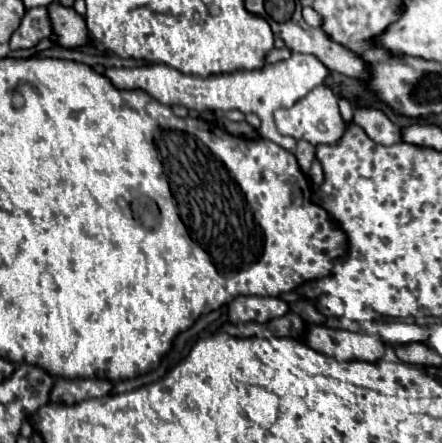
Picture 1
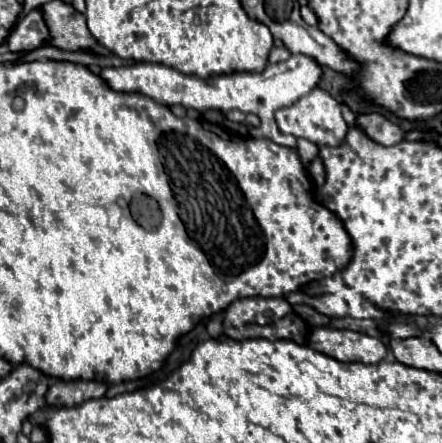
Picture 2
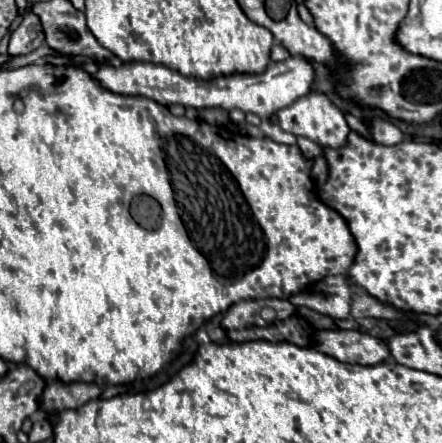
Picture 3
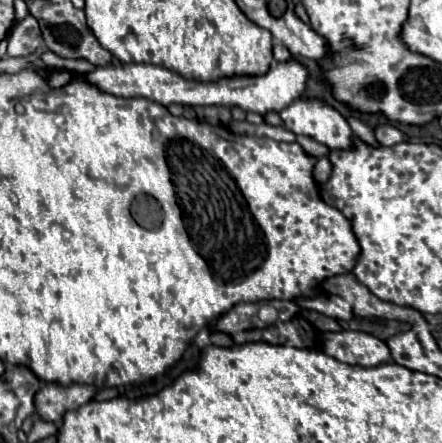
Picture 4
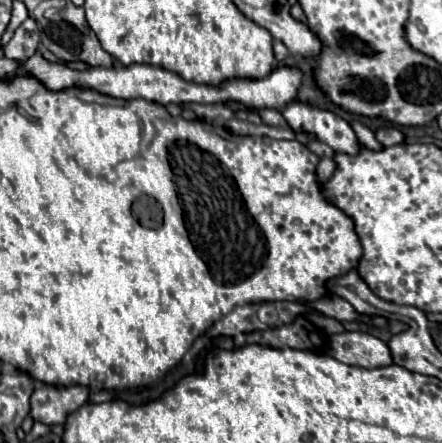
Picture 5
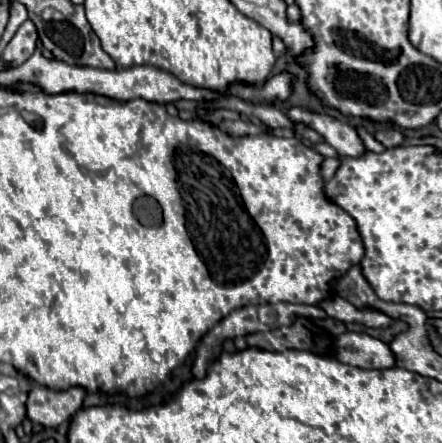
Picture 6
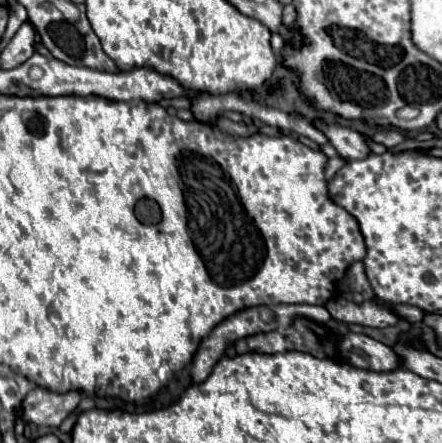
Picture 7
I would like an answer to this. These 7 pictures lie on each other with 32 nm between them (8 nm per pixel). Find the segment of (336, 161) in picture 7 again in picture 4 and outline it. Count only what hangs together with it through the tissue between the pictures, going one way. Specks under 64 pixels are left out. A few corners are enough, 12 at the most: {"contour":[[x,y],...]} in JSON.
{"contour":[[318,158],[314,178],[324,184],[330,176],[330,160]]}

